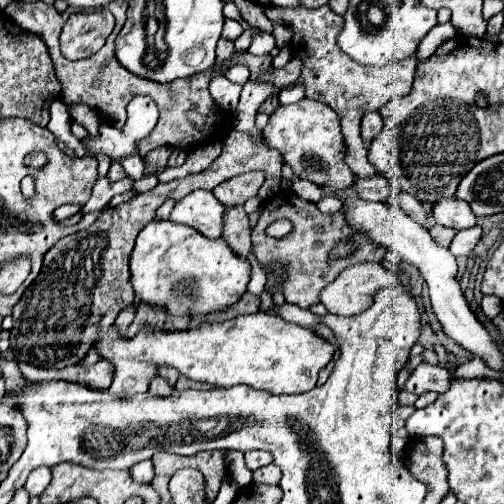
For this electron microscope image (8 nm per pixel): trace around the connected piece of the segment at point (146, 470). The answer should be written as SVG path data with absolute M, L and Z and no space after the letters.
M142 460L140 464L134 464L130 468L130 476L134 482L138 484L150 484L152 482L152 476L154 476L154 468L152 468L152 462L150 460Z

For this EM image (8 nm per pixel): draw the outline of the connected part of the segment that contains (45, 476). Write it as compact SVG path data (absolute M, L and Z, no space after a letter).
M40 466L34 468L26 480L26 490L32 496L40 496L40 492L50 484L50 468L48 466Z

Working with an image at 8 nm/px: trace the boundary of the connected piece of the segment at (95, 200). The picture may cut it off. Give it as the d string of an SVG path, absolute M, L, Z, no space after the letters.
M104 176L104 178L98 178L98 180L96 180L96 186L92 188L92 198L84 204L82 214L94 212L94 210L102 210L102 208L110 202L112 196L122 194L122 192L126 192L126 190L132 190L130 178L124 178L124 180L120 180L120 182L110 182L106 176Z

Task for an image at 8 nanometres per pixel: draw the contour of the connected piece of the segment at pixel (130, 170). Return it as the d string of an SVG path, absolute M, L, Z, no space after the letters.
M132 154L132 156L126 156L126 158L118 158L118 162L122 164L124 172L134 178L134 180L140 180L144 176L144 162L138 154Z

